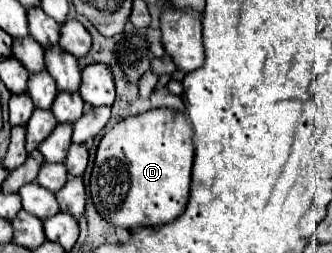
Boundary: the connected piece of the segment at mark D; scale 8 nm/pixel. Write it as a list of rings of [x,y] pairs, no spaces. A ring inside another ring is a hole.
[[[158,107],[126,117],[98,145],[90,175],[92,201],[102,217],[130,231],[138,229],[138,225],[170,223],[186,207],[192,161],[192,125],[188,125],[184,111]]]

